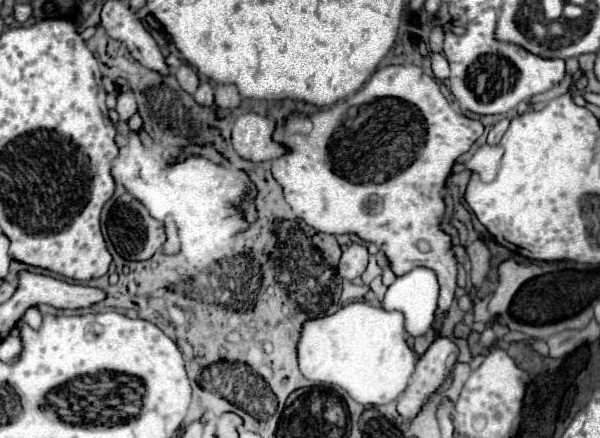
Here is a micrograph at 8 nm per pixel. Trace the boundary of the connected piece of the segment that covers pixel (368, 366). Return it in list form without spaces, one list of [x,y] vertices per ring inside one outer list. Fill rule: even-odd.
[[[351,302],[339,312],[309,320],[299,340],[299,370],[319,384],[343,388],[359,404],[389,404],[403,394],[415,370],[417,356],[405,342],[403,314],[387,312],[367,302]]]

